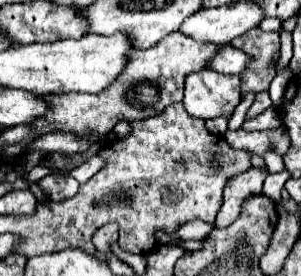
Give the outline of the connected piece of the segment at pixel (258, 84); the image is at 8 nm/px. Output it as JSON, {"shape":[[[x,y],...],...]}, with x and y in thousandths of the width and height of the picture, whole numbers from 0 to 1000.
{"shape":[[[844,101],[804,123],[804,138],[777,138],[777,152],[764,159],[844,210],[844,225],[797,268],[804,341],[817,341],[824,326],[884,326],[917,275],[914,232],[930,199],[930,116],[877,116],[870,101]]]}

